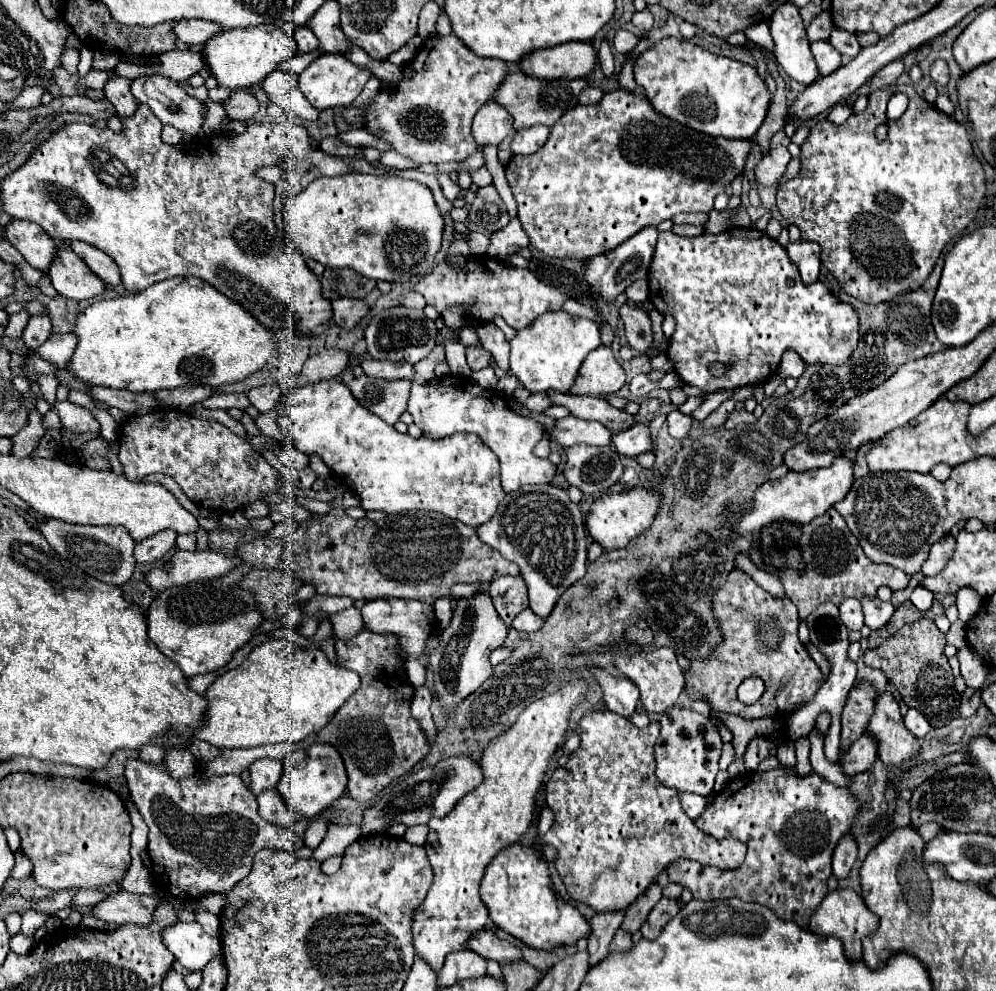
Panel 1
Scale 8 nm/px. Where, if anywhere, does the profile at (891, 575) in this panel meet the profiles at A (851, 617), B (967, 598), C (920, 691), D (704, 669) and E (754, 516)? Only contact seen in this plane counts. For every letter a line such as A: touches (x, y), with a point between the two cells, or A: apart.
A: touches (848, 598)
B: apart
C: apart
D: touches (795, 606)
E: touches (817, 516)

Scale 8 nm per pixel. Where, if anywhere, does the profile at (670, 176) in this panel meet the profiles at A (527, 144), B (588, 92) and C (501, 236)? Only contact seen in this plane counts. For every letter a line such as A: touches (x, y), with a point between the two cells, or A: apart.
A: touches (537, 149)
B: touches (594, 102)
C: touches (523, 228)

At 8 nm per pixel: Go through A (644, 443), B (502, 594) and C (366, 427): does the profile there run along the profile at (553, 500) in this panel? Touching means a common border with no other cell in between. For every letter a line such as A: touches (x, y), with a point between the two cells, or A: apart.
A: apart
B: touches (527, 589)
C: touches (493, 513)

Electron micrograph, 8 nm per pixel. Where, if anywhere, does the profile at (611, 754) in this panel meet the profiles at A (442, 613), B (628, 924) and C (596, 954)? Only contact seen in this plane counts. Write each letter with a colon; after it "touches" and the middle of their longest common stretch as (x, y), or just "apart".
A: apart
B: touches (638, 896)
C: touches (611, 911)

